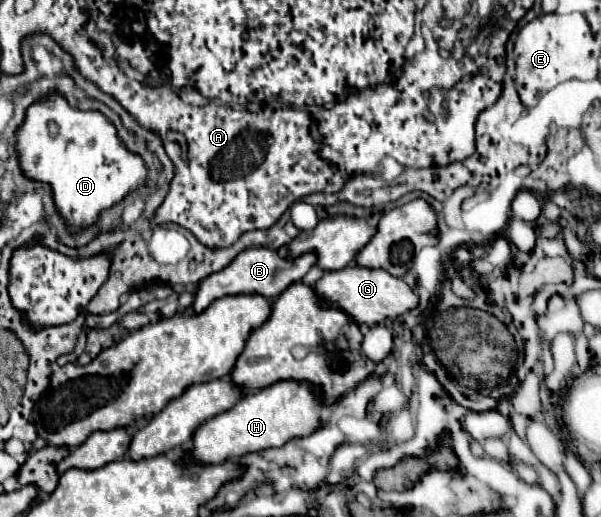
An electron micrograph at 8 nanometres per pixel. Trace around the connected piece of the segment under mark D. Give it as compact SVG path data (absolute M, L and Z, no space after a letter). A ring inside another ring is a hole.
M50 92L46 98L40 98L26 108L24 122L16 130L16 152L22 174L28 180L42 182L52 188L54 206L70 234L78 234L84 228L94 226L100 212L116 206L130 192L140 190L148 176L144 160L138 154L128 152L118 138L116 126L104 114L72 108L60 92ZM50 120L56 120L58 124L56 136L50 136L48 132Z

